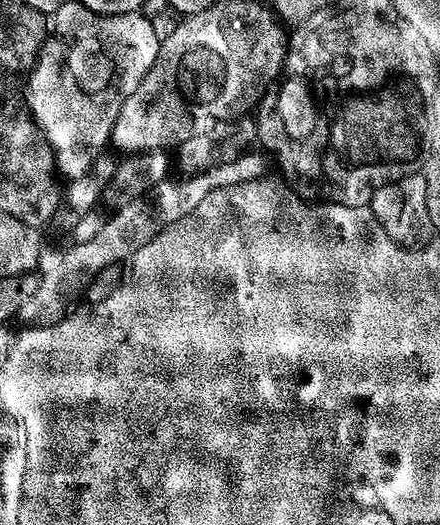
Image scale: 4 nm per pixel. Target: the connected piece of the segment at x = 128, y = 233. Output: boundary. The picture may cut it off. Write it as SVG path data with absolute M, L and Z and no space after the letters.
M247 150L227 164L209 168L208 171L201 172L199 176L182 178L179 184L170 184L171 182L159 184L157 188L153 189L149 198L137 200L117 209L111 215L114 217L103 223L102 229L98 234L93 235L93 239L79 244L71 243L70 249L47 272L41 273L40 304L42 300L43 320L41 323L46 326L61 323L66 316L70 315L72 309L77 305L74 303L80 300L86 288L98 274L108 266L121 265L123 262L129 261L130 257L136 254L136 250L140 250L140 246L148 246L148 242L152 242L152 238L156 238L156 234L160 234L160 230L172 226L172 222L180 222L180 218L192 214L192 210L196 210L196 206L212 190L224 186L234 186L249 180L263 179L267 175L267 157L261 151L258 151L259 153L254 151Z

